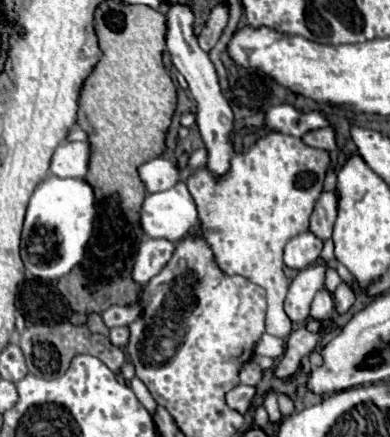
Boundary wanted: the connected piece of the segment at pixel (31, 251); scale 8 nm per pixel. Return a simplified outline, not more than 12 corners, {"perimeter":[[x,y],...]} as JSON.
{"perimeter":[[48,176],[32,194],[24,266],[60,280],[96,220],[84,178]]}

